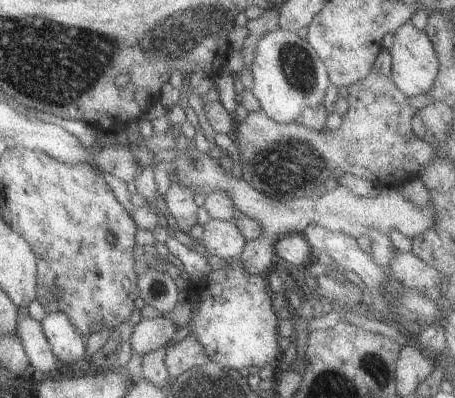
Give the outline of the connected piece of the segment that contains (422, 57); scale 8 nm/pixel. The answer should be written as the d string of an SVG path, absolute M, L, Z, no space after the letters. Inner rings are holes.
M404 22L392 32L392 46L388 48L388 54L392 58L392 82L400 94L412 98L426 92L426 88L430 88L434 74L438 72L438 64L432 44L424 32L418 32L410 22Z

